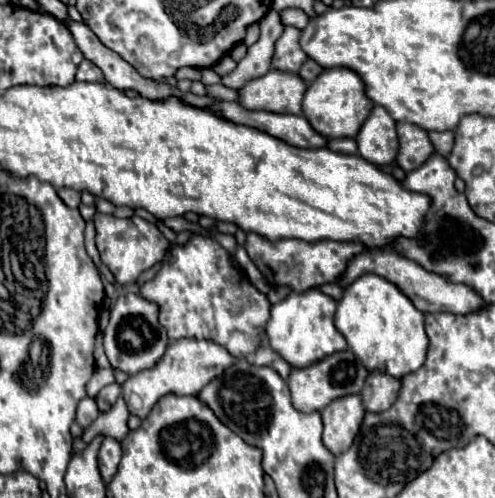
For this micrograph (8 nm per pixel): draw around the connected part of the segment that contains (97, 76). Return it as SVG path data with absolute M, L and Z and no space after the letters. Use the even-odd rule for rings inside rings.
M83 60L77 68L75 80L79 82L103 82L103 72L89 60Z

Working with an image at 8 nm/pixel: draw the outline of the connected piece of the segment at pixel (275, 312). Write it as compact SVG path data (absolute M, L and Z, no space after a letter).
M319 290L291 292L285 300L271 306L271 318L267 322L269 346L283 360L287 360L293 368L295 366L311 366L311 364L323 360L325 356L345 350L347 342L333 324L335 308L337 308L337 302Z

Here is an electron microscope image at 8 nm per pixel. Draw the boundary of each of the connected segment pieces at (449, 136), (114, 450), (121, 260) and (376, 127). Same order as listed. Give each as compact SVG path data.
M429 132L429 140L433 144L433 150L441 156L447 156L451 152L453 138L455 138L453 132Z
M105 438L99 450L99 470L105 482L111 482L119 462L121 462L121 444L113 438Z
M95 214L95 228L97 228L97 248L101 254L103 264L111 270L115 280L119 284L129 284L139 278L141 272L149 270L153 264L161 262L165 256L165 250L169 248L169 242L165 236L157 230L155 224L133 216L133 218L117 218L109 214Z
M375 106L355 136L359 156L371 164L393 164L399 148L395 130L395 120L387 114L387 110L383 110L383 106Z

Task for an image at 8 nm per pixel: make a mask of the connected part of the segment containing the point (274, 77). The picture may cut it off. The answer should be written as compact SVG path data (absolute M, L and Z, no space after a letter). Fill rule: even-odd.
M269 70L265 76L247 80L239 90L237 102L247 110L267 110L277 114L301 114L301 100L307 90L307 84L297 74L287 74L279 70Z

